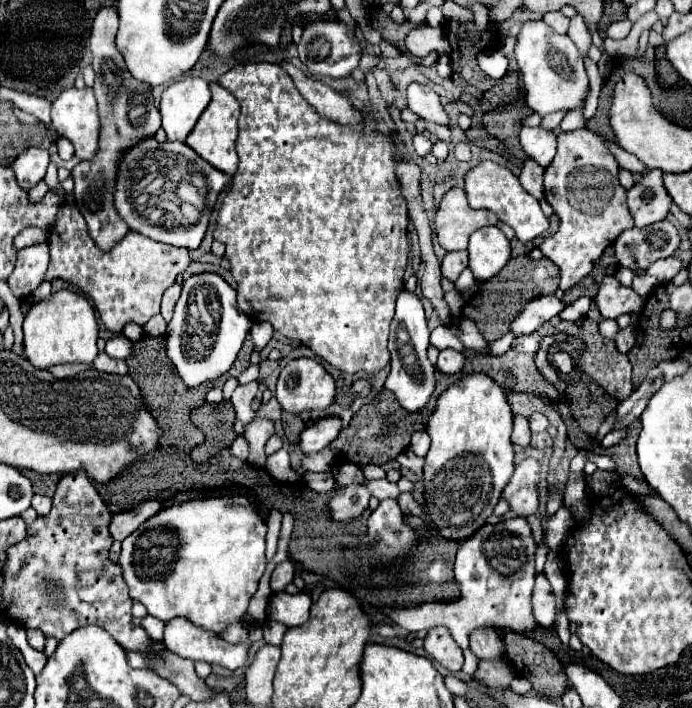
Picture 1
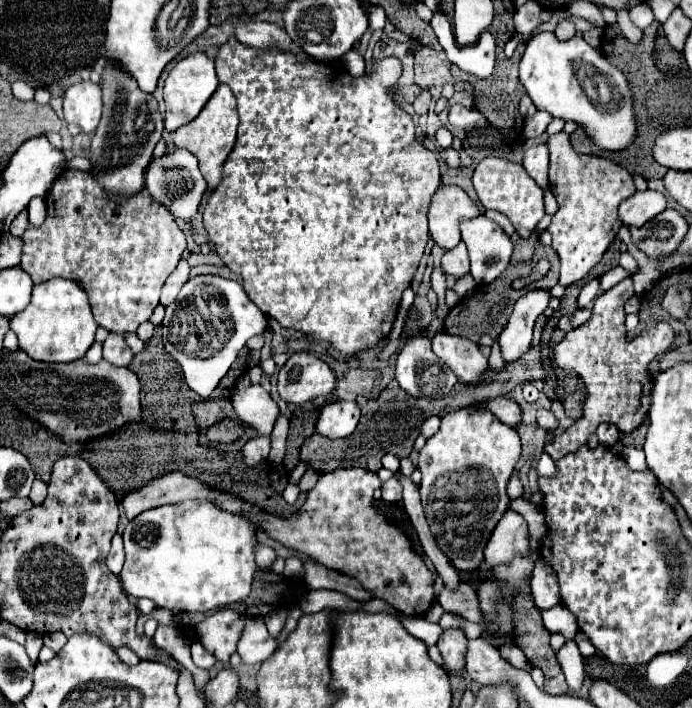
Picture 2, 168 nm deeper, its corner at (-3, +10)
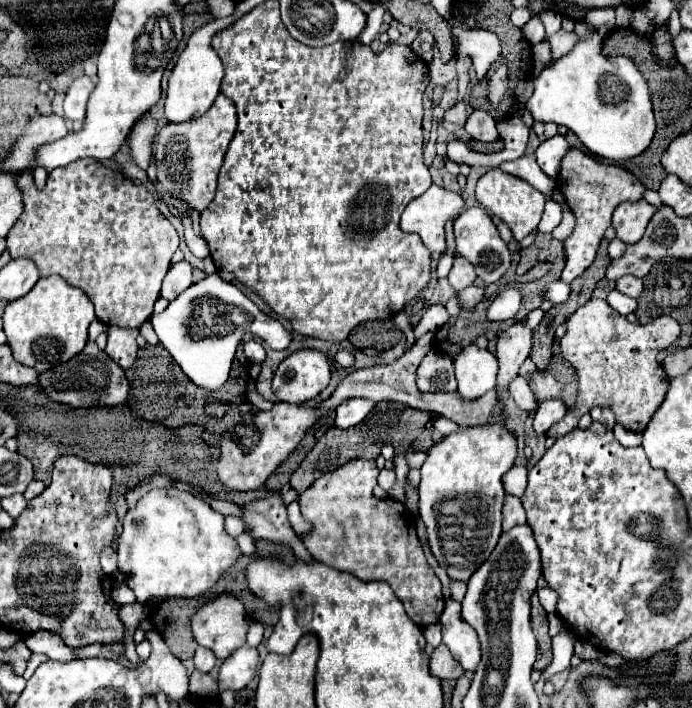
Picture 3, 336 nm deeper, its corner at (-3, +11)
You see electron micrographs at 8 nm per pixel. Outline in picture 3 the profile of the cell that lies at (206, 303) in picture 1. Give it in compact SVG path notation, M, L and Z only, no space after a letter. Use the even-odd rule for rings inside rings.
M211 274L185 292L181 292L165 312L149 318L159 342L175 358L181 370L201 388L217 390L229 378L235 350L245 334L261 336L271 350L285 350L291 342L291 332L283 324L263 314L235 284L225 282L219 274Z

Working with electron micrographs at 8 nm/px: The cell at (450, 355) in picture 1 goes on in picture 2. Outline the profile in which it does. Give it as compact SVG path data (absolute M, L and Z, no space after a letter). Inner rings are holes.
M439 333L433 337L433 351L435 355L449 365L449 369L463 381L463 383L477 383L481 373L487 369L487 357L479 351L479 345L465 339L465 337L455 337L449 333Z

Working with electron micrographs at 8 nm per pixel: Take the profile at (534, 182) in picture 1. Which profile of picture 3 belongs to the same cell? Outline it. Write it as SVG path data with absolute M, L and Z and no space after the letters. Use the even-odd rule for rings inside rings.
M549 200L545 204L545 212L543 212L543 218L541 218L541 224L539 224L539 232L553 232L559 222L561 222L561 206L553 200Z

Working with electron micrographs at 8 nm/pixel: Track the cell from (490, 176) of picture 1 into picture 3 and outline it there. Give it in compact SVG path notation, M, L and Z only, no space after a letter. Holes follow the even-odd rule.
M493 168L485 176L479 178L477 200L483 204L483 208L493 212L499 220L503 220L511 228L515 240L523 240L525 236L529 236L531 232L537 230L537 224L539 224L539 220L543 216L543 208L545 208L545 196L541 192L537 192L537 188L533 188L531 184L525 184L525 180L521 180L521 178L505 174L499 168Z

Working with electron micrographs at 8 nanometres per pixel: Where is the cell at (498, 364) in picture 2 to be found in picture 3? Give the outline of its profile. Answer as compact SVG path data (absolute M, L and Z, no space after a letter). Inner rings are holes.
M517 376L517 378L509 384L509 392L511 392L515 404L517 404L521 410L525 410L525 412L537 410L539 402L537 402L533 390L529 388L529 384L527 384L527 380L525 380L523 376Z

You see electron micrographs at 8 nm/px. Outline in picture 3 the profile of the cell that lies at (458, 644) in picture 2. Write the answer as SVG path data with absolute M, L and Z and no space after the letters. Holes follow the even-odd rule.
M441 644L435 648L435 652L431 654L429 660L429 672L439 678L439 680L457 680L463 674L463 668L453 660L453 656L449 654L447 646Z

